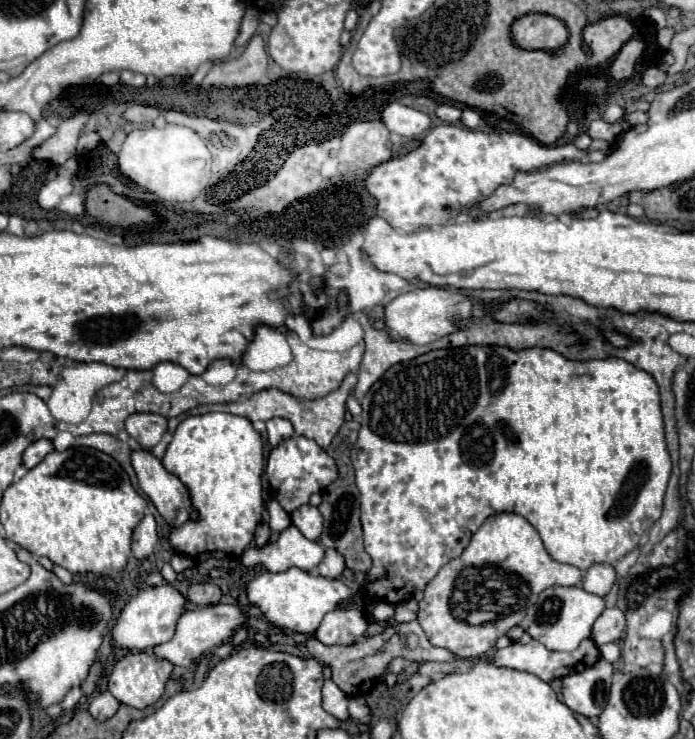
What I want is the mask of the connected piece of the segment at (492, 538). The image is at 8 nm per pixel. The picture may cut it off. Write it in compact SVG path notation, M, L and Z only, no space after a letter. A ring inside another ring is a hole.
M500 512L486 518L486 522L472 536L466 550L450 564L442 566L436 578L426 586L424 600L420 602L418 610L418 622L434 646L448 648L458 658L480 658L484 652L496 646L500 636L506 636L512 626L522 622L526 614L524 606L534 604L544 588L578 584L582 584L582 572L576 566L556 562L544 550L536 528L532 528L526 518L520 514Z

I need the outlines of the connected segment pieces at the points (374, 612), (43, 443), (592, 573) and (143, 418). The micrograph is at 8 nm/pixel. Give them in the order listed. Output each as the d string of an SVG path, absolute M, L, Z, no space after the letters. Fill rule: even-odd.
M378 602L378 604L372 606L370 616L372 616L374 622L386 622L386 620L390 620L394 616L394 606L388 604L388 602Z
M42 438L42 440L36 440L36 442L32 442L26 450L24 450L24 456L22 456L22 464L26 466L26 468L34 468L38 462L42 462L42 458L48 454L48 452L52 452L54 450L54 444L50 442L50 440L46 440L46 438Z
M594 564L586 574L584 574L584 590L596 596L606 596L608 590L612 588L616 580L614 566L610 564Z
M132 414L126 420L126 432L146 450L156 446L168 428L168 420L160 414Z

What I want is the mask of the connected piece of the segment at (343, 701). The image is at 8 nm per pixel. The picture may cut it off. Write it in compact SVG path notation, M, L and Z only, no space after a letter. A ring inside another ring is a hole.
M324 682L322 698L324 698L324 710L328 714L336 716L340 722L346 722L350 718L350 714L348 714L348 698L334 682Z

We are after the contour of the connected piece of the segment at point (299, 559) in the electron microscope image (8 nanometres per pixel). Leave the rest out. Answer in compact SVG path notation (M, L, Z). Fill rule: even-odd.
M296 526L286 528L276 542L268 542L266 546L250 546L242 554L242 564L264 566L268 572L284 572L292 566L312 572L324 556L324 550L318 542L312 542L302 536Z

